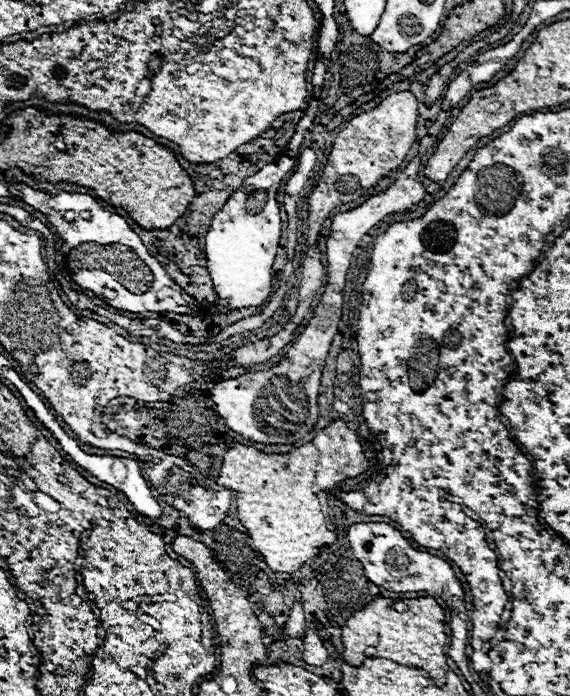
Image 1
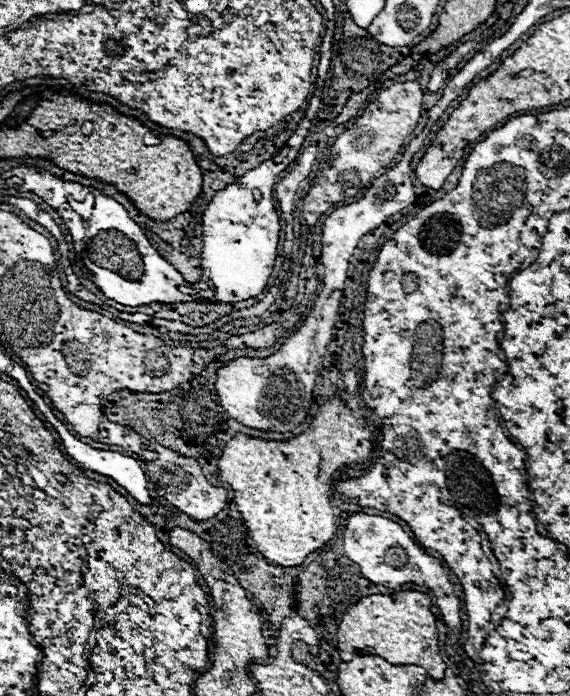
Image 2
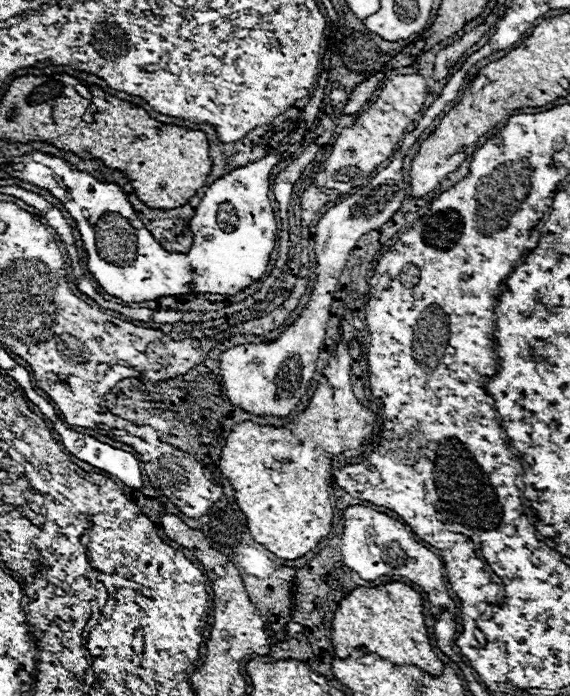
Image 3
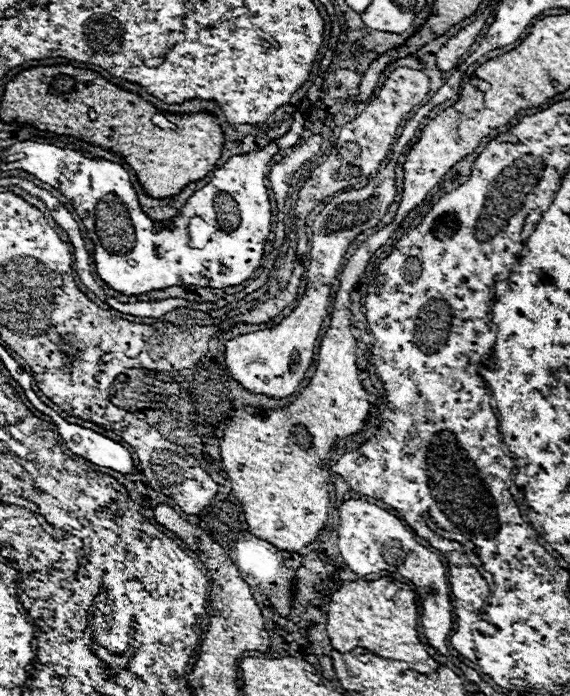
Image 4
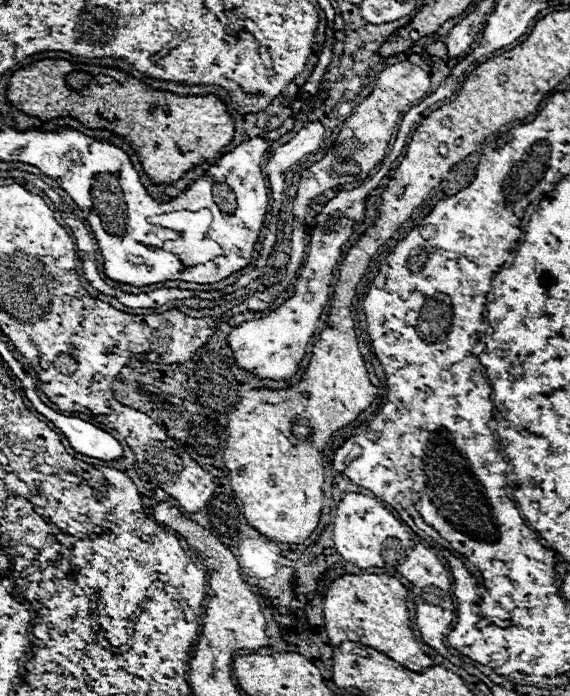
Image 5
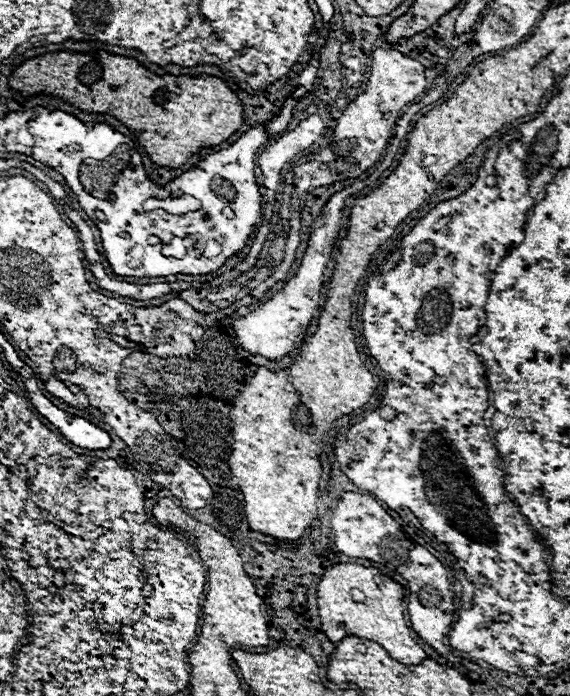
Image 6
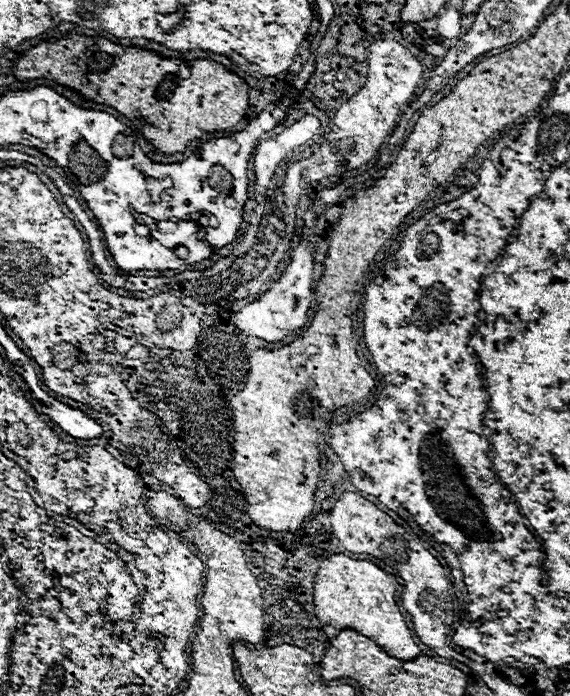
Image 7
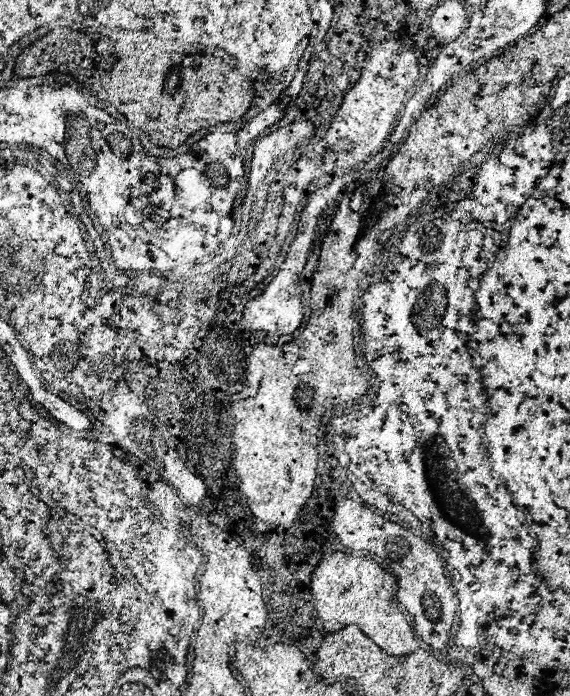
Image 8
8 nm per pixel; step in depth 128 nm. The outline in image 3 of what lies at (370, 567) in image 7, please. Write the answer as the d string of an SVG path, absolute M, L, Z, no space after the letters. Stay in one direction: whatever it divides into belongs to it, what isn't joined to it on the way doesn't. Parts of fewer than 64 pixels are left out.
M402 582L352 590L334 614L332 646L338 658L348 658L354 650L366 650L394 664L420 666L432 676L440 676L444 668L444 662L432 652L424 624L424 598L418 590Z

